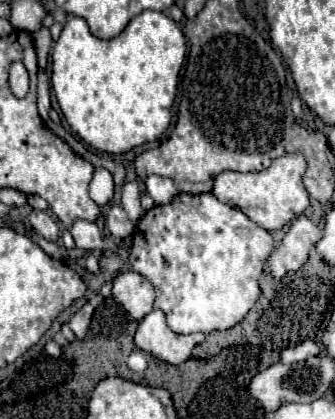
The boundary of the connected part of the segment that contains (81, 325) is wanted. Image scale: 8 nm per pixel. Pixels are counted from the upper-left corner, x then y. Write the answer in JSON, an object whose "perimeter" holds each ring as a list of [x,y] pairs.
{"perimeter":[[[85,303],[69,321],[69,327],[73,329],[73,333],[77,335],[77,339],[85,339],[89,333],[89,323],[91,323],[91,315],[93,315],[93,307],[89,303]]]}

